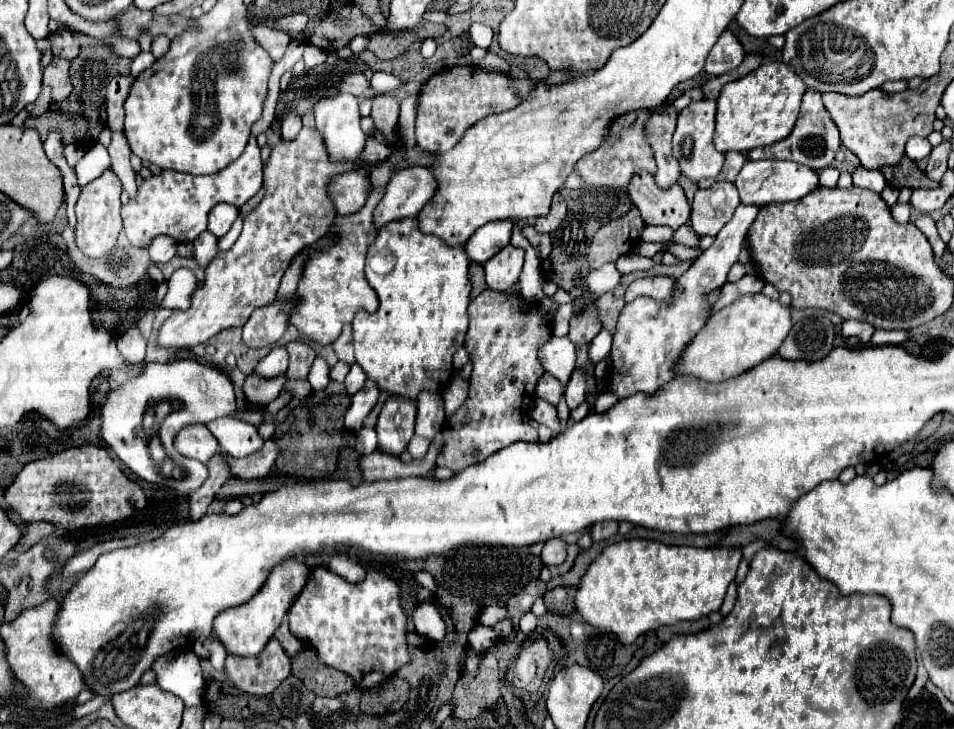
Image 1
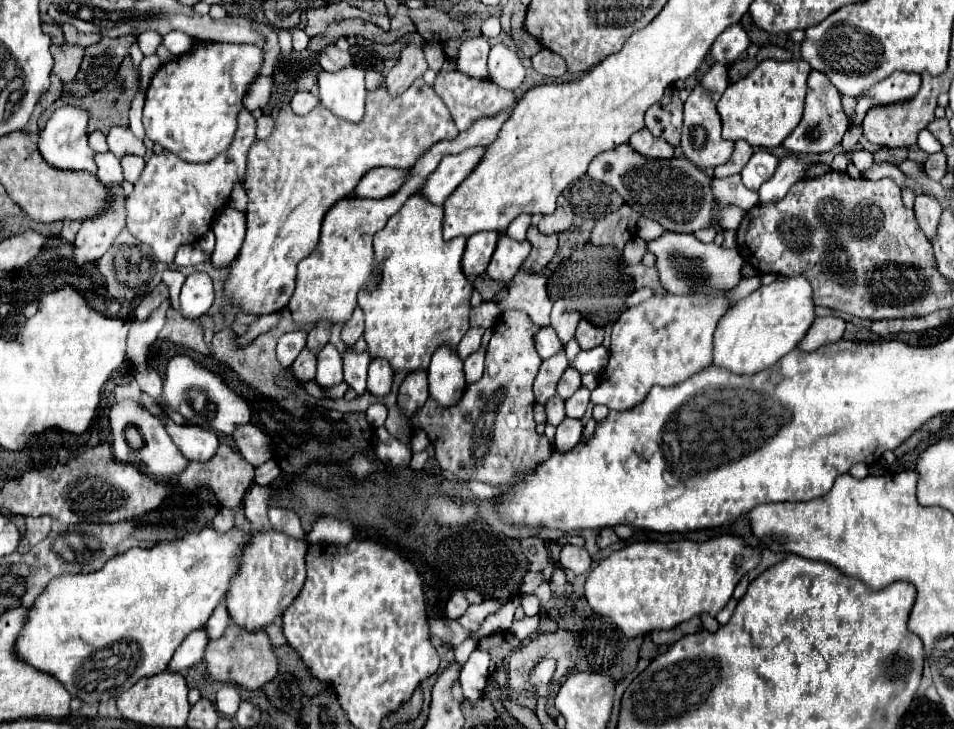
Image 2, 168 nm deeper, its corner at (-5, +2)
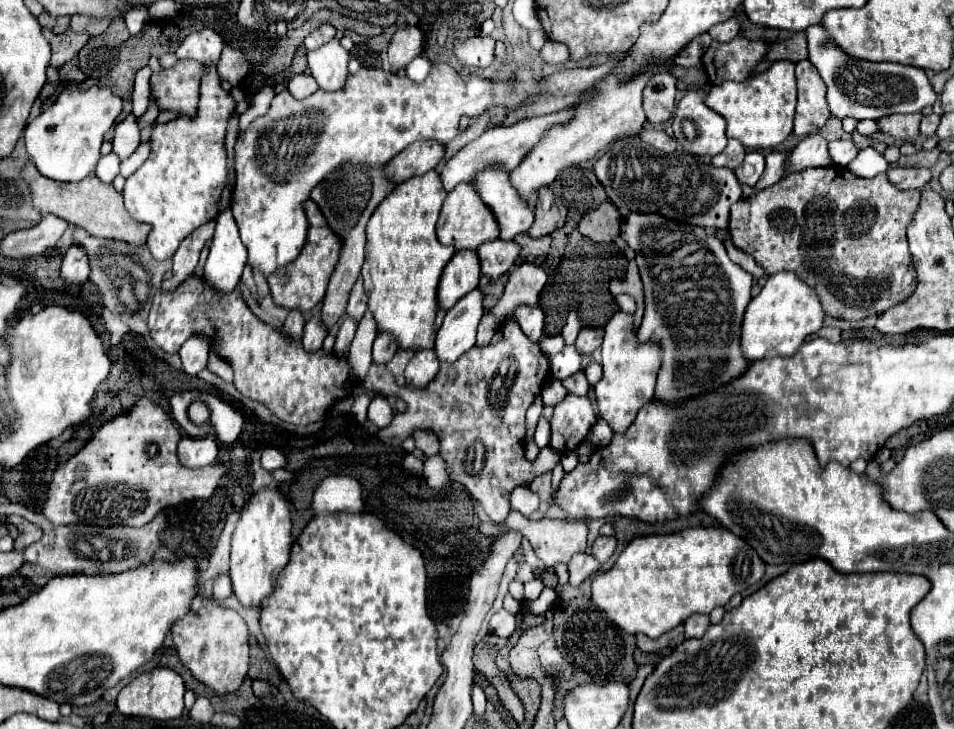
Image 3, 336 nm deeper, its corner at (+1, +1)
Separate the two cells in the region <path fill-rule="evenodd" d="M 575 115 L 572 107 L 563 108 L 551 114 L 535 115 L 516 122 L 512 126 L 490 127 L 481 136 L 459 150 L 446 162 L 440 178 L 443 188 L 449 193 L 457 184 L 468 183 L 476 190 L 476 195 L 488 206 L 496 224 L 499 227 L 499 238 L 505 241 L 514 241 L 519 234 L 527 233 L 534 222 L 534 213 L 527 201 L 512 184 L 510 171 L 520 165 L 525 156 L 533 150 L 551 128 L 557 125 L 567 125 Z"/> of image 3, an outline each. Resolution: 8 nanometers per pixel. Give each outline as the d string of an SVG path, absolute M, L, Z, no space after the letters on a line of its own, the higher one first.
M568 107L551 114L531 116L531 118L525 118L508 127L502 125L495 128L491 126L446 162L443 171L440 172L443 188L449 193L457 184L470 182L476 171L483 169L484 165L502 165L505 169L513 171L516 165L520 165L525 156L528 156L534 146L551 131L551 128L557 125L567 125L574 115L575 110Z
M484 165L483 169L476 171L470 184L476 190L476 195L479 195L483 204L488 206L488 211L492 212L492 216L494 216L499 227L501 240L514 241L516 236L527 233L527 230L531 229L534 213L512 184L509 169L505 169L502 165Z

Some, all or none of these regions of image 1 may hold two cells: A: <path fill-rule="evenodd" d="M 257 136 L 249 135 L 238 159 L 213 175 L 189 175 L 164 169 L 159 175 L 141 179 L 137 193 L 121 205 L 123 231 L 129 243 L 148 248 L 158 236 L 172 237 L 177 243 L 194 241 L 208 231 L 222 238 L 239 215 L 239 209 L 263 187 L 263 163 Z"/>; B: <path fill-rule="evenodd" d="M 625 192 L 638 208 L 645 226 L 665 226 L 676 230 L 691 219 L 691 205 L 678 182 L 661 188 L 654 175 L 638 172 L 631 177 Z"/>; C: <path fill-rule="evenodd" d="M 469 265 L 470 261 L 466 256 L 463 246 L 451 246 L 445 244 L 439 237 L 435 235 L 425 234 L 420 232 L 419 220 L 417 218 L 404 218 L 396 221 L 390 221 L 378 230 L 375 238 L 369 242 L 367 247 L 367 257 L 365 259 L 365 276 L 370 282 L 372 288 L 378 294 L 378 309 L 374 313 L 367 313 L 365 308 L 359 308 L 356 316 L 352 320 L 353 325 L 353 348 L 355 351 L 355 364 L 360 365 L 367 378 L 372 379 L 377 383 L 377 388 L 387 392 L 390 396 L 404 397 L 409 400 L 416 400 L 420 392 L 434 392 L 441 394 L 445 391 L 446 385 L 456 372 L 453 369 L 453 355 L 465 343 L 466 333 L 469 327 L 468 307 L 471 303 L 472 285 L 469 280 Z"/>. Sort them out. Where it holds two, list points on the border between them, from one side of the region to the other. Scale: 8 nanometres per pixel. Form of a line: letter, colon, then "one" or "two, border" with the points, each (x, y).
A: two, border (238, 209), (229, 203), (216, 204), (208, 214), (207, 229)
B: one
C: one

